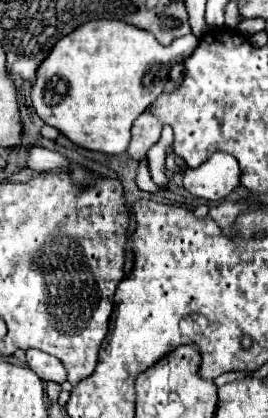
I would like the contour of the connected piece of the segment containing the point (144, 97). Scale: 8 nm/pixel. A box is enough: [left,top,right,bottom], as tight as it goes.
[31,20,175,154]

